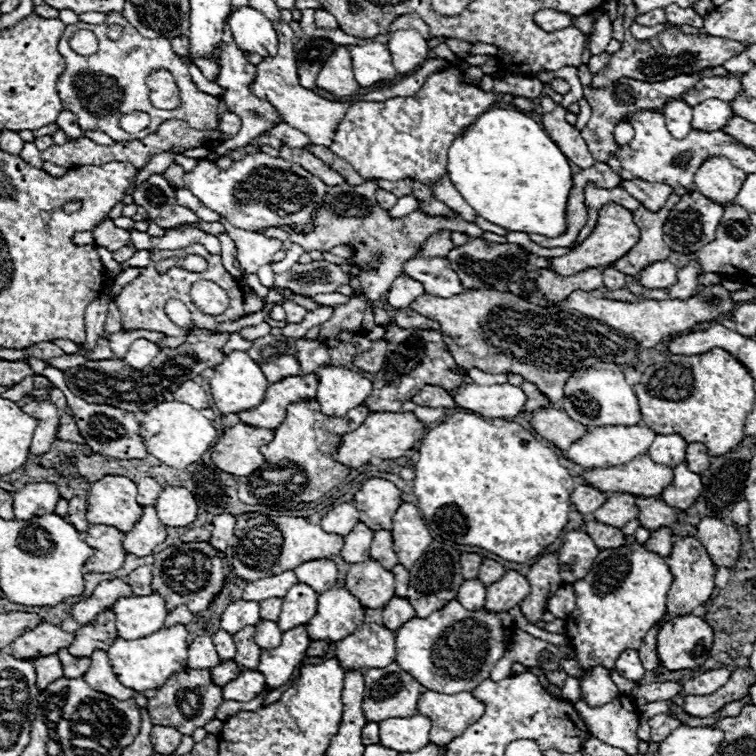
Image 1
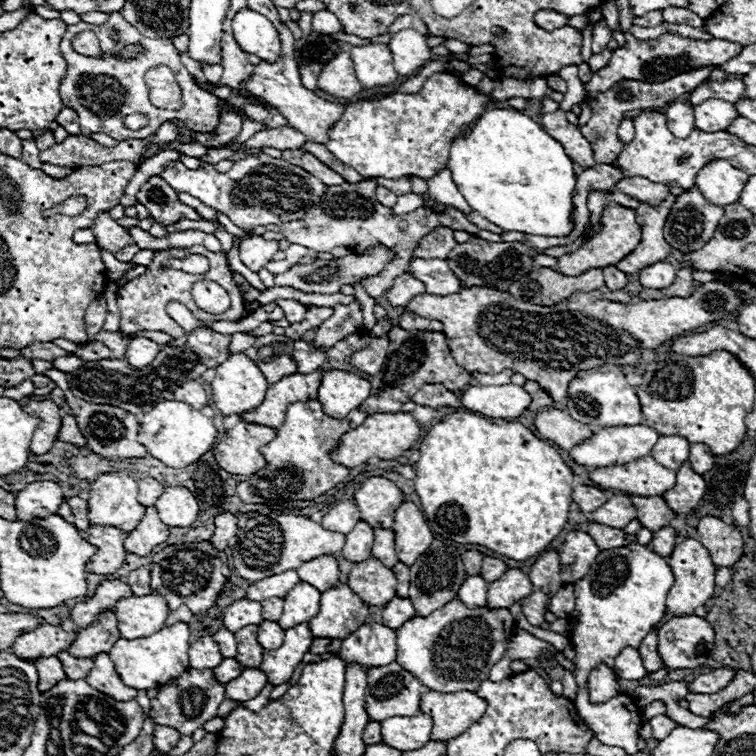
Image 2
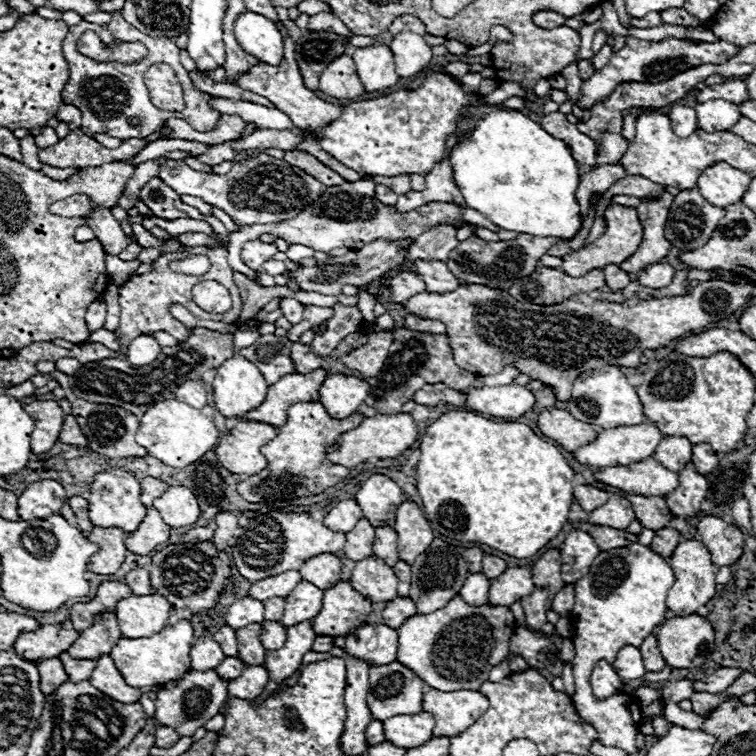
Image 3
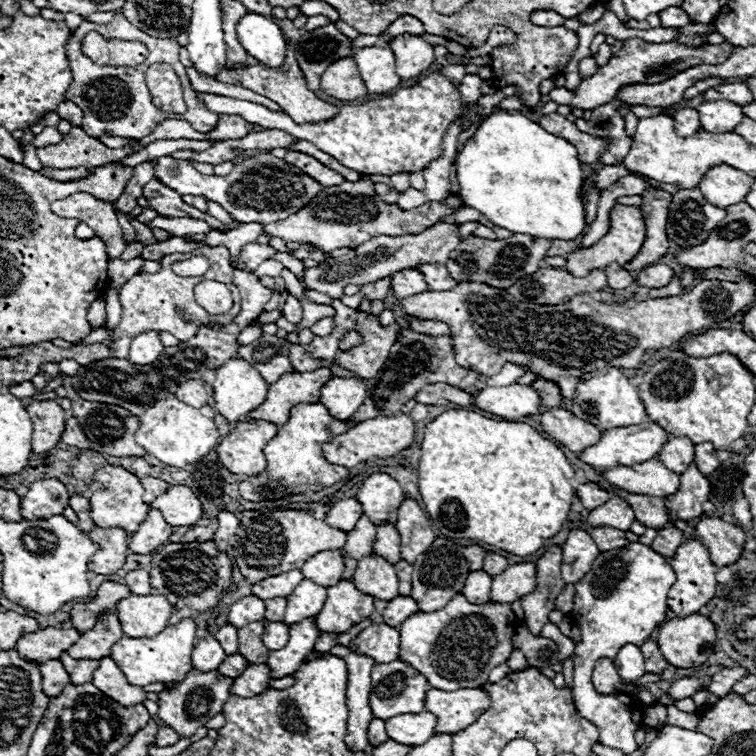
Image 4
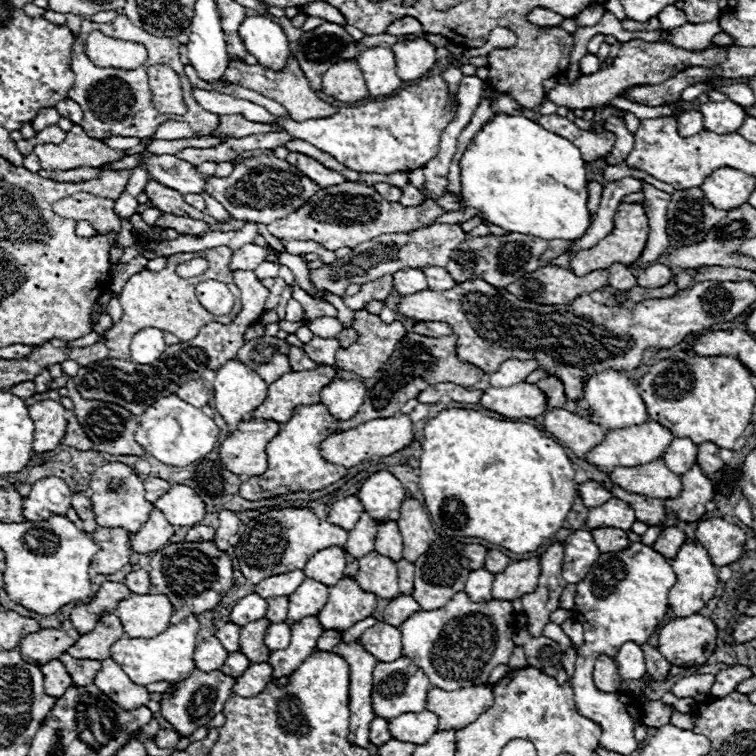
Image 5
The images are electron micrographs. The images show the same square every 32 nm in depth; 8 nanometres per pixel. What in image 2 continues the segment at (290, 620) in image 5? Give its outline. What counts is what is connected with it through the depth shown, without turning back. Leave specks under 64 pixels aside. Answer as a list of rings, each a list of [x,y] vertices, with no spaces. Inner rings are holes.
[[[298,582],[288,592],[288,596],[284,596],[284,608],[278,624],[284,630],[288,630],[292,626],[308,622],[312,616],[318,614],[318,608],[320,608],[320,592],[304,582]]]

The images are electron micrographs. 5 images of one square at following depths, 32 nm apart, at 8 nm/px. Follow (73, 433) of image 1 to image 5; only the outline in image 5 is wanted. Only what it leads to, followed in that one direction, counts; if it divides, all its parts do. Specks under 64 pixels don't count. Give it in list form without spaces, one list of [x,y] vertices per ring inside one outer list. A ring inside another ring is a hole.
[[[74,416],[68,418],[68,426],[66,426],[66,434],[64,434],[62,442],[76,448],[76,450],[94,450],[92,442],[86,438],[82,426],[78,424],[78,420]]]

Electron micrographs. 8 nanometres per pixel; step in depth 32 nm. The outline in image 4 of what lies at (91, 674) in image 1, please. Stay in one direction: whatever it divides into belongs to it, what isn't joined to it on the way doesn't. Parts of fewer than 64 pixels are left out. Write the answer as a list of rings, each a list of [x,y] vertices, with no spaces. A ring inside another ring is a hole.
[[[100,658],[98,660],[98,668],[92,676],[92,684],[102,690],[104,694],[108,694],[112,700],[120,702],[122,706],[134,706],[144,702],[146,692],[138,686],[130,686],[128,680],[124,678],[122,670],[116,666],[116,662],[112,662],[112,658]]]

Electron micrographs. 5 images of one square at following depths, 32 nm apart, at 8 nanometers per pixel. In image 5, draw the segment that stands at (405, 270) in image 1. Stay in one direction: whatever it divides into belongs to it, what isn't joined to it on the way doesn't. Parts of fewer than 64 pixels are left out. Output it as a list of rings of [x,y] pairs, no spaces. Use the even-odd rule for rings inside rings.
[[[424,266],[422,272],[426,274],[426,282],[430,290],[450,290],[456,286],[456,282],[452,280],[452,276],[448,274],[446,268],[440,266]]]

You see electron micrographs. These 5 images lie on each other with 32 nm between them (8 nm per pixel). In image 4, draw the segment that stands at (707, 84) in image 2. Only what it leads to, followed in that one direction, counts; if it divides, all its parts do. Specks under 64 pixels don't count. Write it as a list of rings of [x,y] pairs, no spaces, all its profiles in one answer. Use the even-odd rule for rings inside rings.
[[[728,82],[728,84],[718,84],[710,90],[706,90],[704,100],[730,100],[740,106],[752,102],[752,94],[744,82]]]

